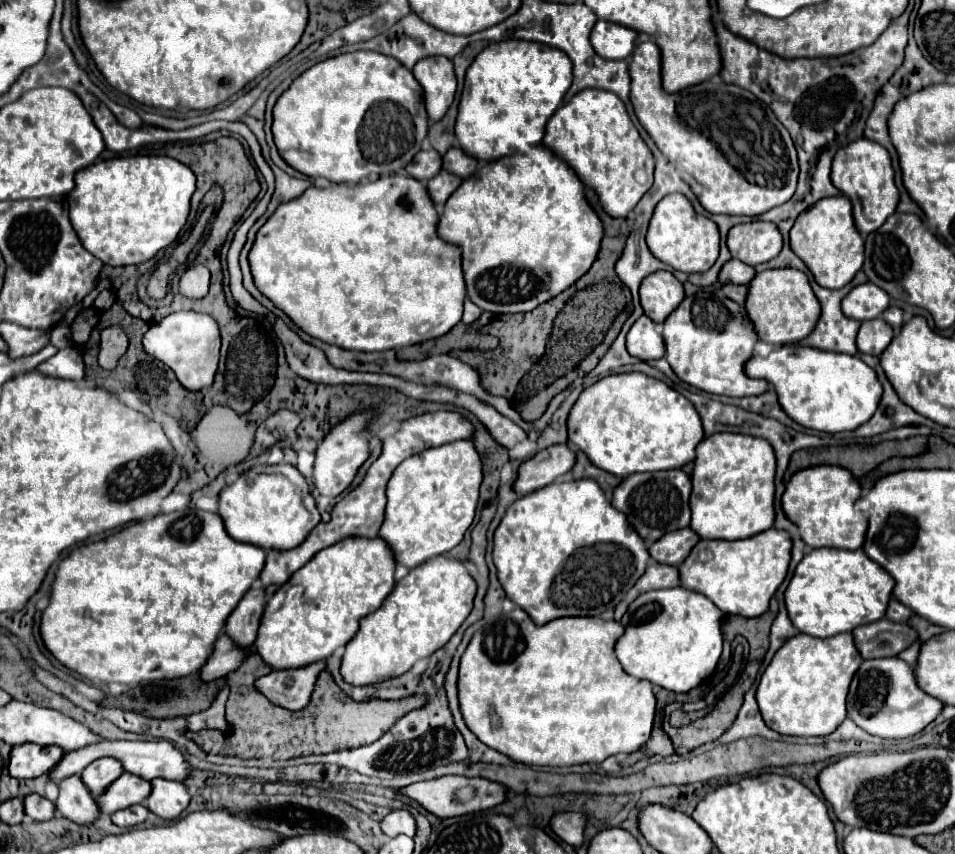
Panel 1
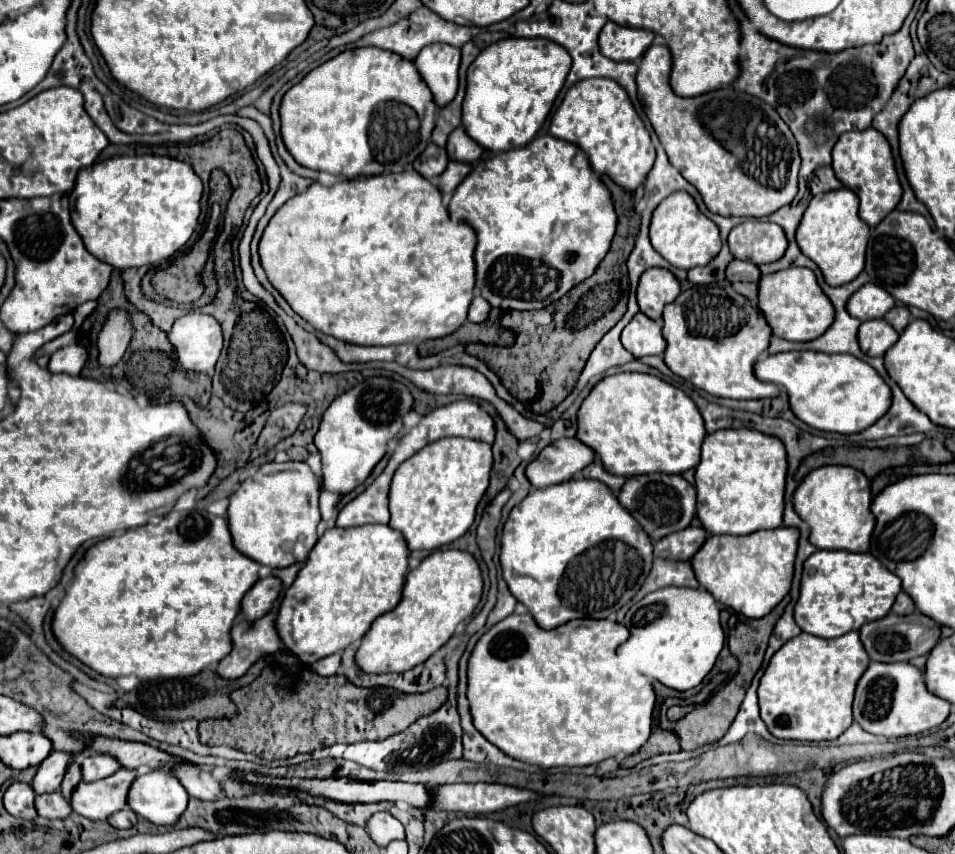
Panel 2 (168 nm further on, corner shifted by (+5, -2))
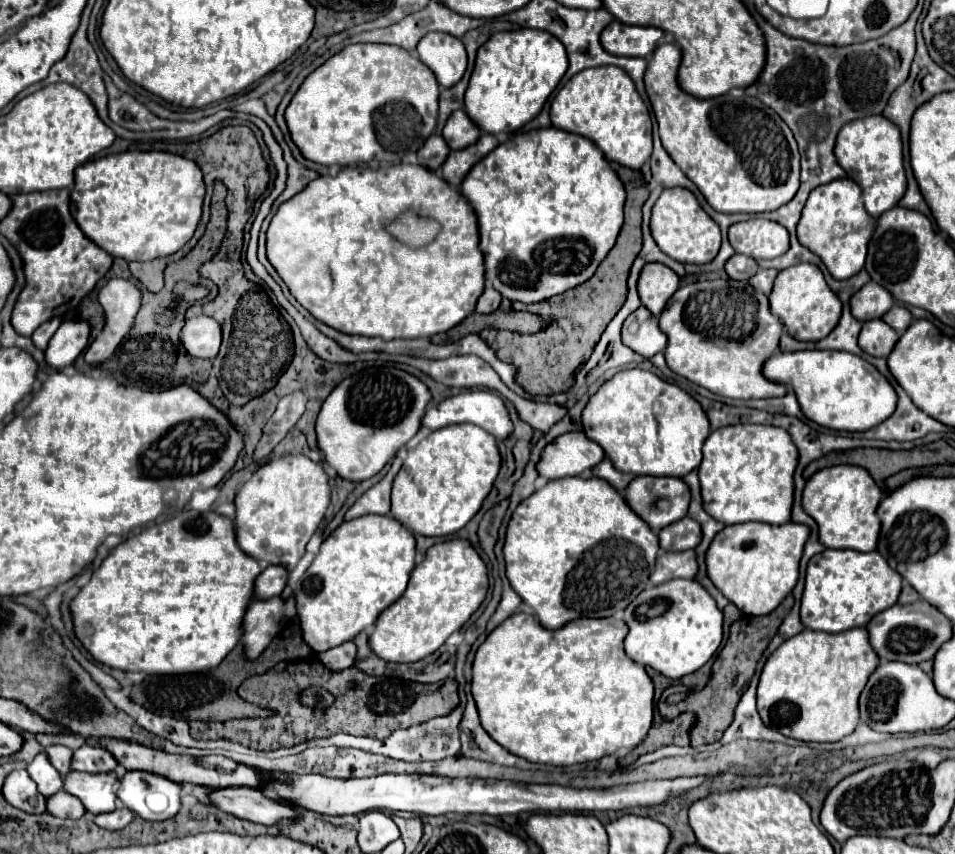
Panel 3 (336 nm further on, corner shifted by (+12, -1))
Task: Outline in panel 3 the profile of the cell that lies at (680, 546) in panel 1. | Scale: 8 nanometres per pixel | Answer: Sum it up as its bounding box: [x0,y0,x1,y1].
[658,517,702,551]

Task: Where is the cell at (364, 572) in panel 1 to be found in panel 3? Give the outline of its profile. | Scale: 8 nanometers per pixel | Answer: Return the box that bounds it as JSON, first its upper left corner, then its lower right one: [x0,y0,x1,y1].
[292,515,416,653]

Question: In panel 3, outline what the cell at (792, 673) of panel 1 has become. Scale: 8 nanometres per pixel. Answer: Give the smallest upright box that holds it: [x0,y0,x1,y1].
[758,627,878,741]

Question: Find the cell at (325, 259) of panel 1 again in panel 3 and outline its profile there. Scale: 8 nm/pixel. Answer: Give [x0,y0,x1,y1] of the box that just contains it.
[266,165,484,341]

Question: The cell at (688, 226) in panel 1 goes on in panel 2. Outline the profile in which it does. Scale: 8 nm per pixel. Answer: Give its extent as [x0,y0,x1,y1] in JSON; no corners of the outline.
[649,192,721,268]

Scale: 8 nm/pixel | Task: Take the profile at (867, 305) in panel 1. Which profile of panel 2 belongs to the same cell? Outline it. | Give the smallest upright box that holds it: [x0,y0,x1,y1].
[847,282,895,320]

